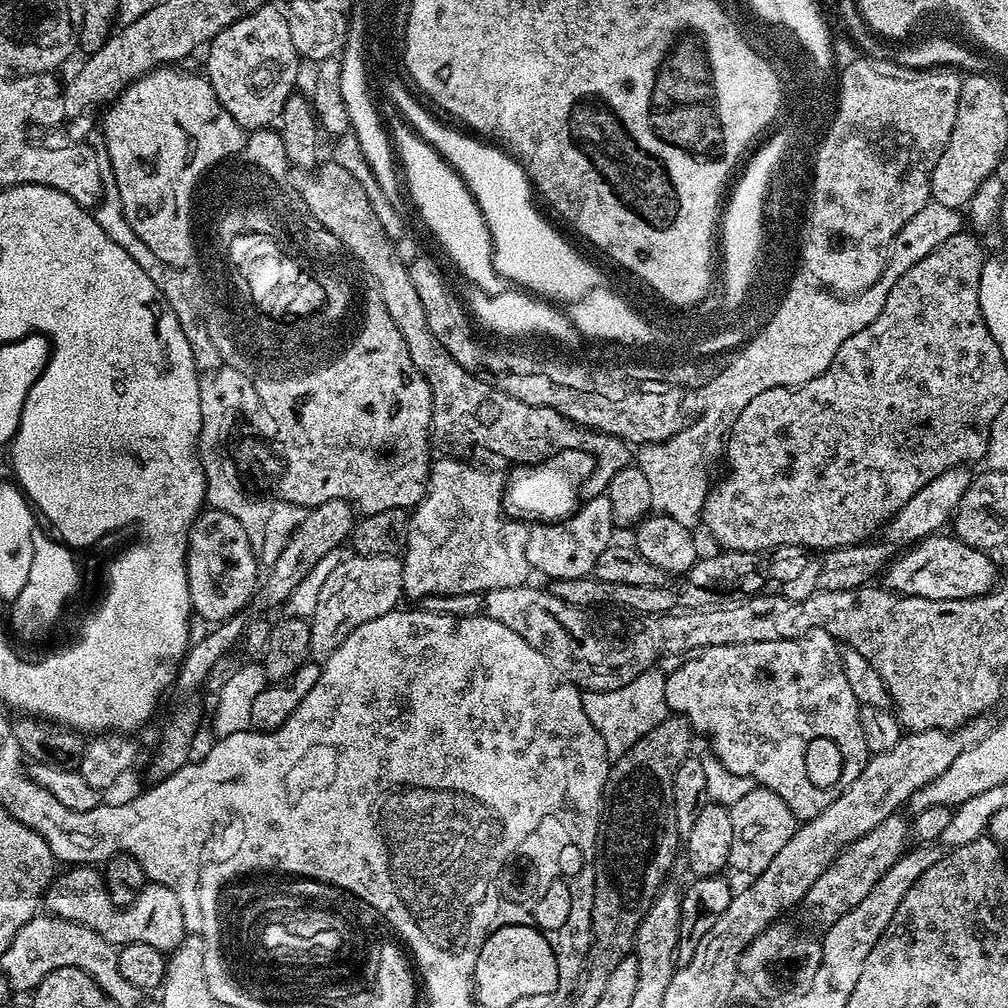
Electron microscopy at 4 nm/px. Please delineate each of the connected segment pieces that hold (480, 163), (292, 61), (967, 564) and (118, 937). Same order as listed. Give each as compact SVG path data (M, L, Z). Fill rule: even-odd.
M432 118L428 136L436 142L433 150L464 180L476 200L492 236L492 260L500 275L513 285L552 302L573 302L597 287L601 280L595 266L583 260L532 205L534 192L519 163L507 151L475 135L463 136L461 129L456 128L447 128L439 119Z
M275 6L254 10L222 29L207 45L207 52L206 75L226 114L245 130L275 125L286 98L293 95L302 63L290 39L285 13Z
M944 535L926 536L904 550L906 552L901 556L899 553L883 573L883 583L902 596L921 596L935 600L969 600L971 596L982 596L992 591L997 583L998 565L982 550L963 544L951 535Z
M72 866L62 872L49 884L42 901L43 907L51 915L85 924L113 946L146 942L146 946L154 946L154 950L171 954L184 940L186 935L184 911L174 890L148 882L134 902L118 906L110 898L99 867Z

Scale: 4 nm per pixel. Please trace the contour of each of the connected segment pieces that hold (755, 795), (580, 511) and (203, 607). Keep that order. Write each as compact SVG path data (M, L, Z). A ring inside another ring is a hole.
M753 786L750 794L745 794L738 802L734 802L728 808L730 814L730 826L734 826L734 842L730 842L730 858L729 865L734 869L737 868L740 872L745 872L748 878L760 876L764 870L773 861L774 856L785 846L786 842L795 834L798 827L796 815L782 802L782 798L778 798L768 788Z
M596 494L593 500L579 505L567 519L559 522L536 522L528 528L526 538L526 562L529 569L541 572L552 580L573 580L589 575L598 562L598 554L613 543L611 504L607 495Z
M208 508L201 511L196 517L195 524L188 537L188 551L186 553L186 563L188 566L188 593L192 599L192 611L197 617L204 620L219 622L229 620L231 616L243 613L244 607L248 604L248 599L253 596L258 588L258 576L256 580L256 556L251 544L246 538L246 530L242 530L241 524L230 514L222 514L222 510Z

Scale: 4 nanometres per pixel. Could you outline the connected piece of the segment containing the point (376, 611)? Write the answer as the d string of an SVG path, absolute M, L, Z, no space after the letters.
M349 555L326 578L318 593L318 606L314 606L310 623L310 646L317 661L328 659L344 639L358 626L393 611L404 596L402 570L404 561L400 556L358 556Z

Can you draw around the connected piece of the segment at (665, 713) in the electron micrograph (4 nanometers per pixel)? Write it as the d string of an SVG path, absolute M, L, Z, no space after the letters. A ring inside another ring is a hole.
M649 670L638 674L634 682L622 686L618 690L609 692L584 692L582 695L582 706L586 710L586 718L602 734L602 742L606 746L609 757L621 756L642 734L650 734L658 722L662 722L669 716L668 703L666 702L666 676L662 671Z

